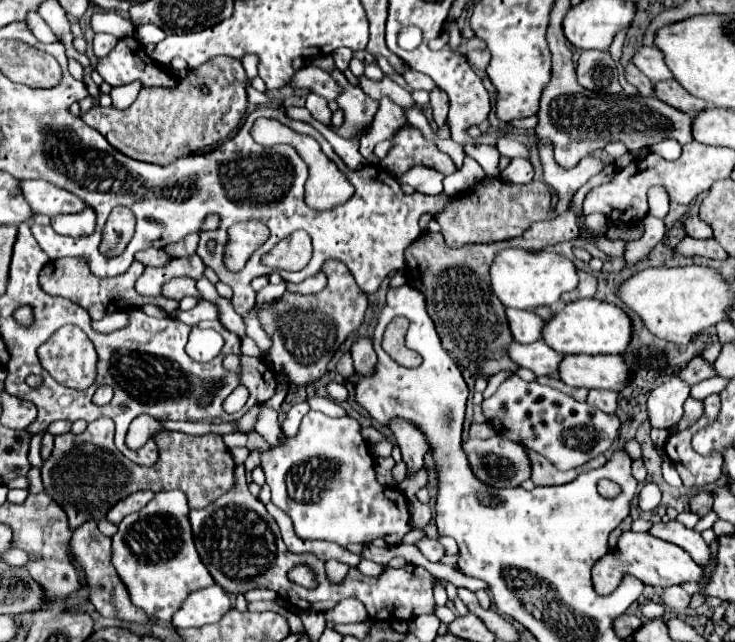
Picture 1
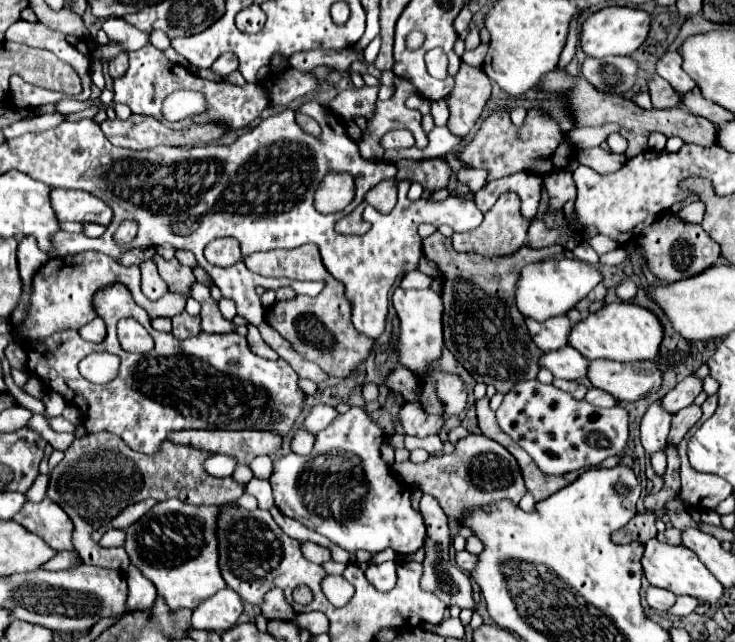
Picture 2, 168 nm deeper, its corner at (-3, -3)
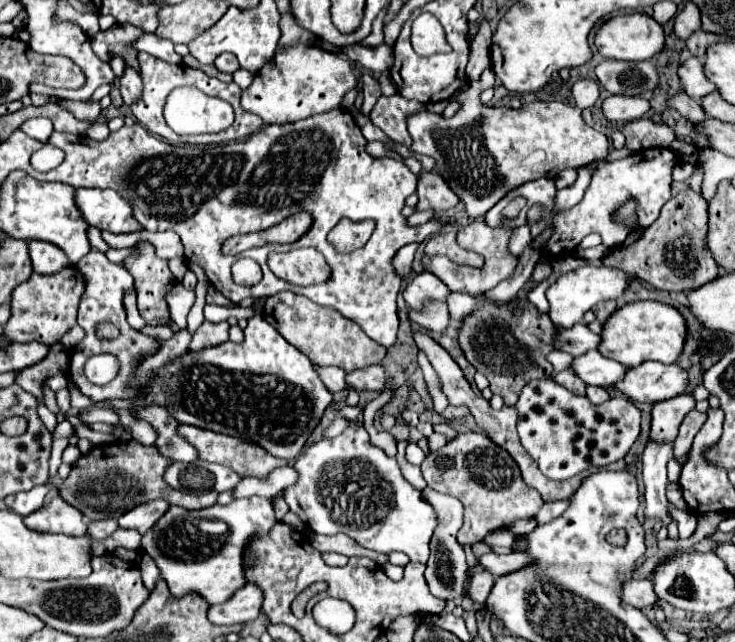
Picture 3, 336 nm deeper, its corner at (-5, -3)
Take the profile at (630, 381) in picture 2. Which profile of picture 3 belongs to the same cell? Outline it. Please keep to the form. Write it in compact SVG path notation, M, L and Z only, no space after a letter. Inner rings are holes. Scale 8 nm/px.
M642 362L640 366L630 368L616 388L634 402L654 404L684 394L688 384L688 374L678 364Z

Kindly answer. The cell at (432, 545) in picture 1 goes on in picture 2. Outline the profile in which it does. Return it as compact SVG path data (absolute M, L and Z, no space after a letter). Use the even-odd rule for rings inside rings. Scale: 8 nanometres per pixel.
M456 552L456 564L460 566L460 570L464 572L470 572L474 566L476 566L476 556L468 554L468 552Z

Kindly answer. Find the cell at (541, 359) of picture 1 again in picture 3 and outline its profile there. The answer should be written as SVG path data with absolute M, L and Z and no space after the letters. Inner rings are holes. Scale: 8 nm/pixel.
M590 350L588 354L574 358L572 368L586 384L600 388L614 388L626 376L628 370L620 362L602 356L598 350Z

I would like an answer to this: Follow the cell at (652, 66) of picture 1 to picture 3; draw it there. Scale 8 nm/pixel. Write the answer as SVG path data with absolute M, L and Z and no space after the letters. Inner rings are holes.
M700 58L686 60L678 68L678 74L682 80L684 92L694 100L700 100L700 98L704 98L704 94L712 94L716 90L716 86L704 76L704 60L700 60Z

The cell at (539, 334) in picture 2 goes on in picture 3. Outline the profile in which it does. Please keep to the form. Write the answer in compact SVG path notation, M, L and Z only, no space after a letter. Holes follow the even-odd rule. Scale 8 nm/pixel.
M576 324L564 332L558 332L558 350L572 356L582 356L586 350L596 350L600 346L600 336L594 334L586 324Z

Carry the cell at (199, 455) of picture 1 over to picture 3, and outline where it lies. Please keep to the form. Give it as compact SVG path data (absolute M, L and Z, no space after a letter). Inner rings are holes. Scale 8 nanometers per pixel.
M114 442L106 446L94 448L90 454L82 454L76 464L72 466L70 476L64 480L64 486L60 488L60 496L72 504L78 506L78 510L88 520L104 520L104 518L120 518L128 510L132 510L138 504L144 504L148 500L164 498L170 504L200 510L216 504L218 492L206 492L200 496L182 494L182 490L174 490L164 482L164 468L170 464L170 460L158 454L154 446L144 446L140 442Z

